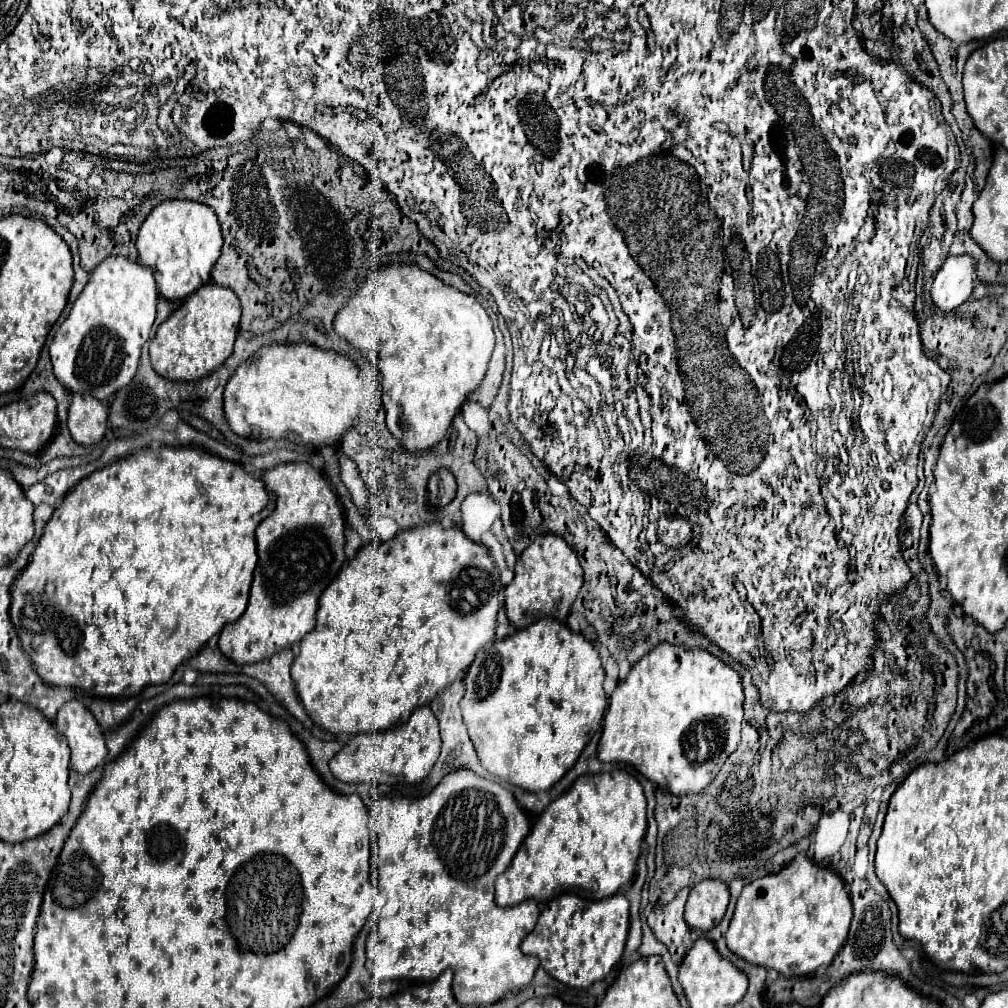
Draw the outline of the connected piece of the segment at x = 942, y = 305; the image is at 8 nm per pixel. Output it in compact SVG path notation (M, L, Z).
M968 253L952 255L940 267L934 285L932 301L942 311L954 311L966 303L976 285L976 261Z

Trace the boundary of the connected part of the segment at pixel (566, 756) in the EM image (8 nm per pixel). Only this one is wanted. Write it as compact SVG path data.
M544 617L544 621L538 621L536 625L530 625L526 629L520 629L512 635L508 635L504 641L494 641L492 645L484 647L474 663L468 667L468 673L464 677L464 685L466 685L466 693L464 693L464 699L462 699L462 713L464 713L464 723L468 727L468 733L470 733L470 739L476 747L476 753L482 761L482 765L494 773L496 777L512 783L512 785L518 785L526 791L532 791L532 793L540 793L540 791L546 791L550 789L556 781L560 781L564 777L566 771L570 771L576 763L576 759L580 757L582 749L588 745L588 741L592 739L592 735L600 729L602 725L602 717L606 713L606 707L608 707L608 701L606 701L606 693L604 693L604 667L602 667L602 661L600 661L600 655L594 647L592 641L588 641L580 631L572 631L568 629L564 623L552 619L552 617Z

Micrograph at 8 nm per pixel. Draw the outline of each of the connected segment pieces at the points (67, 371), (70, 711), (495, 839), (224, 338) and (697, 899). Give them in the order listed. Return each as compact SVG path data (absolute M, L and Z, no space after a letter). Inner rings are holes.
M110 255L102 263L98 263L96 269L90 273L90 279L84 285L82 293L74 301L68 319L58 327L50 345L50 359L56 379L66 385L72 393L92 393L100 401L106 401L118 389L128 385L128 381L132 381L138 369L142 345L146 343L154 325L156 301L158 291L152 269L140 265L136 259L128 259L122 255Z
M80 701L66 703L56 717L58 731L70 745L70 767L78 773L90 773L106 757L106 743L94 715Z
M460 767L446 773L426 797L382 799L370 817L370 829L378 839L380 885L388 899L366 945L366 969L373 980L432 981L444 969L452 969L452 991L462 1007L492 1005L506 991L520 989L532 981L540 961L526 957L520 951L520 941L538 921L538 904L534 899L512 907L498 907L494 903L494 879L510 865L520 841L530 831L528 815L510 791L494 781L476 777L470 767Z
M206 283L188 295L180 307L158 327L150 343L152 367L158 375L174 381L194 381L220 367L232 353L240 325L240 301L230 287Z
M704 879L698 885L694 885L684 911L688 927L700 931L716 927L726 913L728 897L728 885L720 879Z

